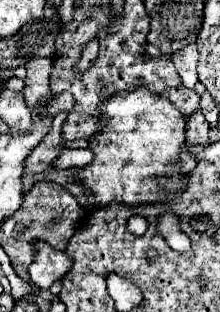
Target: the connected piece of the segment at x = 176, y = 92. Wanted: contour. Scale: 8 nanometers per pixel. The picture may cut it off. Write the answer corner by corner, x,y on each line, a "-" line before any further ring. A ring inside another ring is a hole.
179,86
179,88
173,88
169,90
169,100
183,112
183,116
187,118
189,114
195,112
195,108
199,108
199,94
191,88
185,88
185,86

